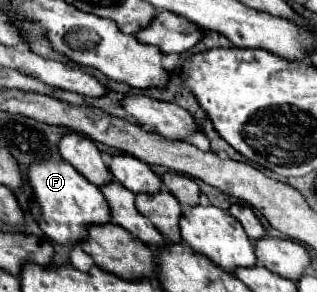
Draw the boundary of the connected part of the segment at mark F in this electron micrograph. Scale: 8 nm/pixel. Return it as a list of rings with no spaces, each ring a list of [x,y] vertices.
[[[38,161],[28,167],[26,183],[32,189],[33,205],[30,209],[34,221],[40,229],[56,243],[76,245],[86,237],[90,223],[110,221],[108,203],[102,191],[84,179],[70,163],[66,161]]]

